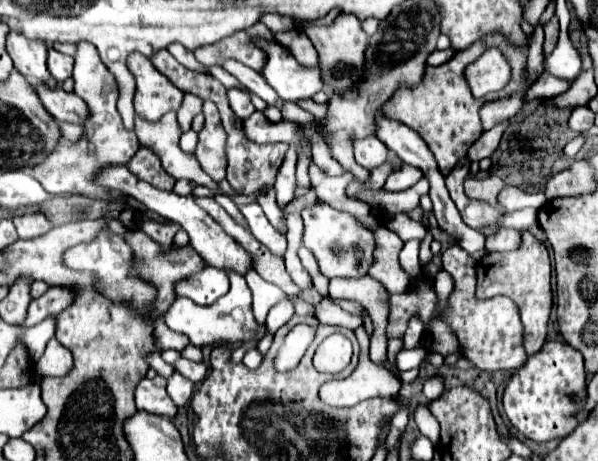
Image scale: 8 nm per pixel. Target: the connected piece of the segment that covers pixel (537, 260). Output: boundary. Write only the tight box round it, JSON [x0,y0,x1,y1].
[477,234,553,352]

